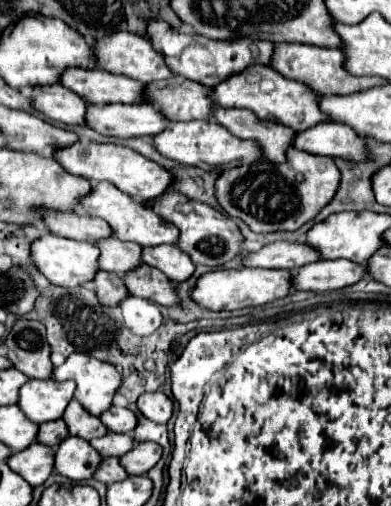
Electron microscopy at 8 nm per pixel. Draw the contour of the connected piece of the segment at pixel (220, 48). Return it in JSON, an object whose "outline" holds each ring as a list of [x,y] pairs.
{"outline":[[[152,19],[152,23],[148,23],[148,39],[150,39],[152,47],[156,47],[156,51],[160,51],[160,55],[164,55],[164,59],[168,63],[168,69],[174,75],[184,75],[186,79],[204,83],[208,87],[224,81],[232,73],[238,73],[238,71],[246,69],[252,63],[268,65],[272,49],[274,49],[274,43],[258,41],[258,39],[216,41],[216,39],[208,39],[204,35],[194,37],[190,33],[184,33],[180,29],[170,27],[162,19]]]}

